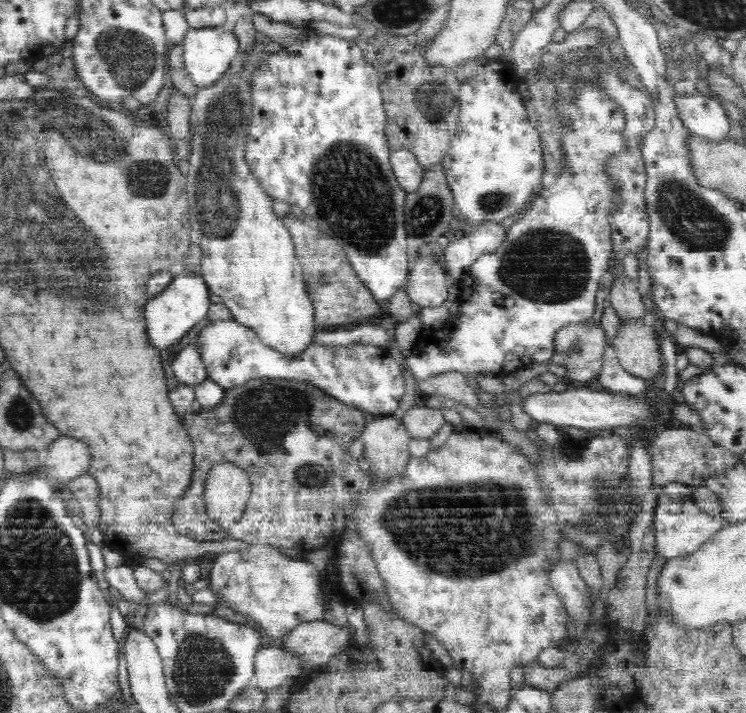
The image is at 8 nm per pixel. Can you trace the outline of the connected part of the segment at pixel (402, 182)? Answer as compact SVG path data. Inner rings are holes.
M407 148L391 151L390 163L399 185L408 193L414 192L423 181L426 172L425 168L420 166L415 154Z

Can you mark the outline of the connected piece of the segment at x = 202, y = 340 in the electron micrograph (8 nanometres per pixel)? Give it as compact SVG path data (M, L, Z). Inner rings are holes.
M224 319L216 324L210 324L198 338L200 344L200 360L204 361L204 368L208 377L225 389L234 389L235 386L244 385L255 378L294 378L306 380L322 389L329 396L338 399L346 405L350 404L355 409L372 415L392 415L404 396L404 379L398 362L389 355L388 350L372 344L350 344L350 346L307 346L302 353L288 357L269 346L266 346L254 330L236 322L235 319Z

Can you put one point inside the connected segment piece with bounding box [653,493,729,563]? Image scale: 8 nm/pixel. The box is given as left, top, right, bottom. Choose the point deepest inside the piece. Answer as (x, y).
(681, 528)

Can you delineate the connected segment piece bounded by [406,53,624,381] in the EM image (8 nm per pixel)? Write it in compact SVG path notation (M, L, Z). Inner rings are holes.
M588 54L584 58L577 58L571 64L568 64L566 68L561 68L556 72L556 79L558 82L558 88L555 90L556 98L553 104L553 108L557 112L557 124L559 124L559 131L561 132L561 144L563 144L562 150L566 157L564 157L565 165L562 167L560 174L556 178L551 178L546 183L545 188L532 200L531 206L525 210L524 216L513 223L510 228L507 229L506 238L504 242L500 244L494 251L490 251L488 254L480 255L472 263L472 268L468 272L468 276L463 278L464 281L464 294L462 294L462 304L460 305L460 314L458 314L458 320L452 322L450 332L448 328L438 329L438 334L434 334L431 330L426 330L424 336L420 338L420 342L414 348L414 352L410 356L406 357L406 362L410 366L410 370L415 380L424 381L428 377L434 377L436 375L447 373L450 371L456 372L471 372L481 373L490 372L497 376L508 375L510 372L516 372L516 370L524 370L524 368L530 368L532 364L538 362L538 364L549 364L551 362L552 354L554 352L554 338L556 338L556 332L562 328L562 326L568 326L568 324L586 324L588 320L591 320L596 312L596 294L598 294L598 288L600 283L608 279L608 264L613 258L615 253L614 245L612 242L612 227L610 227L609 215L613 208L616 207L617 202L614 200L614 189L612 181L608 178L607 170L608 161L612 156L620 154L620 150L624 150L624 138L622 138L622 132L624 132L624 111L620 110L620 105L616 104L616 101L612 101L608 97L608 93L604 93L602 89L596 89L596 86L592 85L592 74L598 74L594 72L600 70L600 66L596 64L596 60L600 59L598 54ZM428 346L440 346L444 352L424 352L422 348L428 348Z

